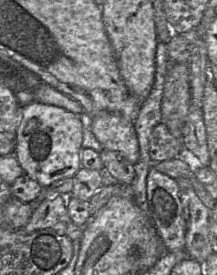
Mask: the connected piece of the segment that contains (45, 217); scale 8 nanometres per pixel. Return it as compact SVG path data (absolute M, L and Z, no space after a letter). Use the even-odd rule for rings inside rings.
M62 194L53 199L37 201L28 223L22 228L24 232L34 232L51 228L63 233L72 241L81 240L83 227L76 225L67 212L67 197Z

